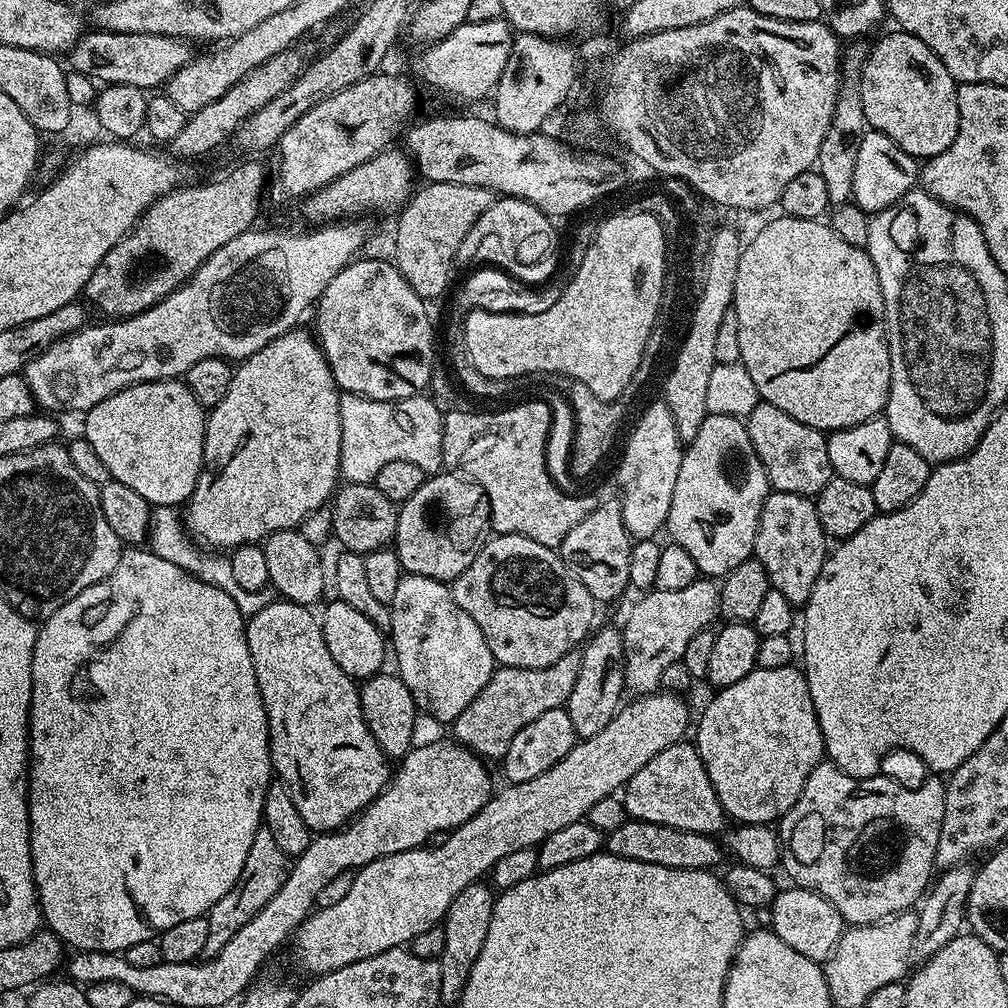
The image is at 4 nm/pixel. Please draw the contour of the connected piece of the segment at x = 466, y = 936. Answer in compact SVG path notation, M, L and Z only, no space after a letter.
M477 882L466 886L462 894L450 902L448 914L442 921L442 927L446 934L446 947L440 955L440 1003L441 1005L459 1005L460 995L470 978L470 970L482 954L482 942L486 942L486 930L490 930L490 918L494 903L494 892L487 883Z

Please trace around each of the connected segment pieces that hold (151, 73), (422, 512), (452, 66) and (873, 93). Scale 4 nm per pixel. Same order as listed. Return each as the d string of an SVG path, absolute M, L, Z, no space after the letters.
M88 30L81 35L80 41L73 48L68 49L66 60L69 60L67 63L71 71L86 74L101 85L125 84L145 90L156 90L159 89L156 88L159 84L160 87L167 85L171 76L178 74L182 66L193 60L192 48L193 45L187 40L162 34L122 34Z
M448 470L429 475L398 508L394 547L405 573L456 580L489 539L491 519L488 499L479 484Z
M503 18L490 22L465 22L437 44L421 47L412 60L411 75L421 85L424 83L436 92L445 92L452 100L472 104L487 92L488 95L495 93L502 70L506 70L506 58L510 58L513 39L514 29Z
M892 30L868 49L868 57L860 75L862 114L866 114L869 129L886 134L906 154L928 160L942 154L958 134L960 111L956 79L942 66L938 54L914 38L914 34Z

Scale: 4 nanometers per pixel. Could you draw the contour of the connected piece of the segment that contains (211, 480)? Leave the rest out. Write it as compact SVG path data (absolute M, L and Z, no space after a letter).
M297 326L291 332L284 332L274 342L262 346L252 356L239 361L238 367L232 373L232 381L222 394L222 398L214 405L206 416L206 434L204 435L204 465L196 483L196 489L186 505L183 513L183 525L188 535L197 545L208 550L231 550L240 548L243 544L260 544L270 534L287 528L299 529L310 514L321 511L333 499L337 491L340 475L340 451L342 450L342 418L340 417L341 391L336 387L334 374L324 357L319 343L311 331L303 332L303 327Z

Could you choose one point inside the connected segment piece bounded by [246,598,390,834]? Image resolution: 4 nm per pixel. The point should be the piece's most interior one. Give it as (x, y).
(322, 751)

